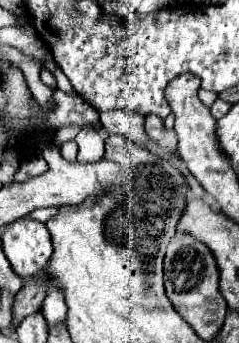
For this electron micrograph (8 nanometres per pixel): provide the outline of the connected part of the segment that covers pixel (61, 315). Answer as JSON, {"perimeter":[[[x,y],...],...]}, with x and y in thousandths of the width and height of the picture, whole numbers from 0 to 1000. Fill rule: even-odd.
{"perimeter":[[[213,843],[180,878],[180,918],[205,936],[205,948],[230,948],[280,924],[280,883],[264,878],[264,854],[247,843]]]}

